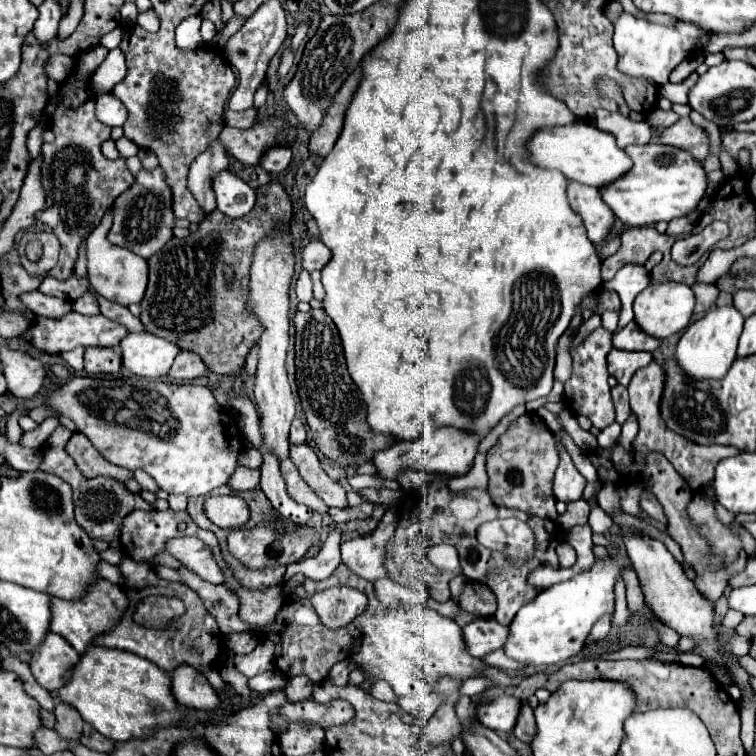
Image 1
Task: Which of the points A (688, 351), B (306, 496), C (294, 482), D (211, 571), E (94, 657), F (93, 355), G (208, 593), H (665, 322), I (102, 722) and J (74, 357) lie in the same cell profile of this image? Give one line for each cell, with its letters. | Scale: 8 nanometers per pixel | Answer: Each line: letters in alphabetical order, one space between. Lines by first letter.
A
B C
D
E I
F
G
H
J

